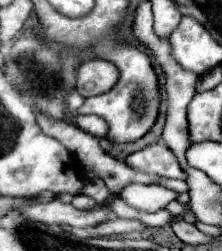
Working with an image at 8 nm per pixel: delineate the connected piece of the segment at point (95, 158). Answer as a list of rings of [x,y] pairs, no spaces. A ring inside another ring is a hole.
[[[36,112],[36,116],[38,116],[38,124],[40,124],[40,128],[42,128],[48,136],[60,140],[60,142],[70,150],[70,154],[74,156],[74,160],[78,160],[84,168],[92,170],[94,174],[100,177],[114,196],[118,196],[120,190],[122,190],[124,186],[128,186],[128,184],[158,184],[158,182],[160,182],[160,176],[152,176],[152,174],[146,174],[146,172],[132,170],[126,162],[120,162],[120,160],[108,156],[108,154],[100,148],[96,136],[92,136],[92,134],[80,130],[78,126],[68,124],[68,122],[56,122],[56,120],[52,120],[50,116],[44,116],[44,114],[40,114],[40,112]]]

